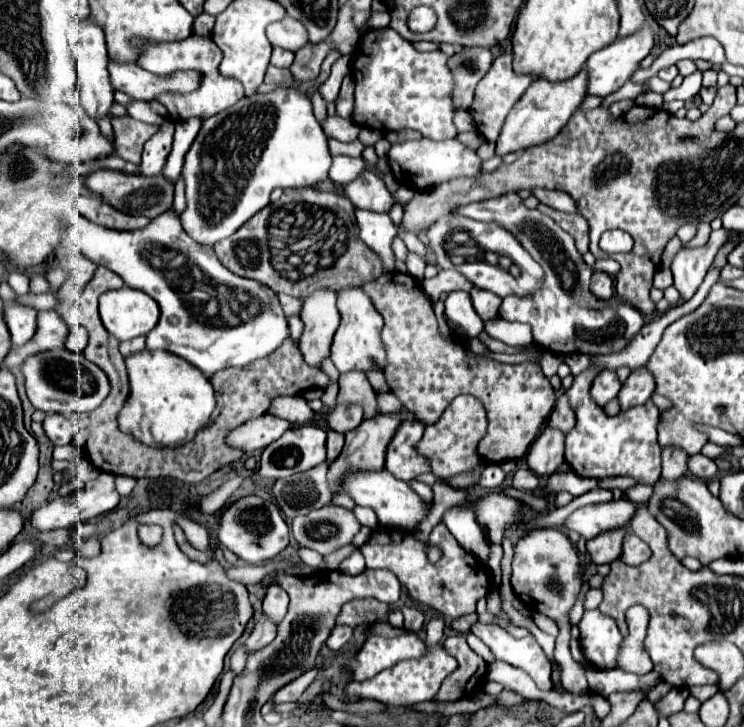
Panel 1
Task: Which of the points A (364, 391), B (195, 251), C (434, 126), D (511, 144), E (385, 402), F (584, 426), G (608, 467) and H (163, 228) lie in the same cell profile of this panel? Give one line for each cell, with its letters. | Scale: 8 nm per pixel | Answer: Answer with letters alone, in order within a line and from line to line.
A
B H
C
D
E
F G

